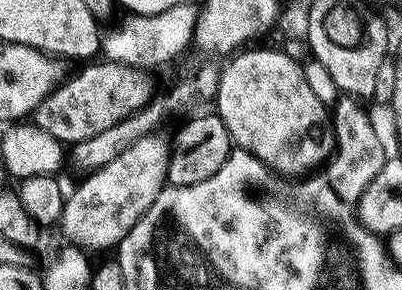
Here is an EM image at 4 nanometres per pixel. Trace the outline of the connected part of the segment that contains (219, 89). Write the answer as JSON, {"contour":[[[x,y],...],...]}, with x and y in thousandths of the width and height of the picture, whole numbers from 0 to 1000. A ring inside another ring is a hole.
{"contour":[[[697,166],[614,172],[580,197],[590,200],[550,248],[547,269],[542,255],[542,279],[532,297],[535,390],[547,397],[580,493],[595,514],[617,517],[644,559],[664,572],[694,579],[699,590],[736,586],[746,572],[746,555],[766,559],[786,531],[786,503],[766,459],[791,459],[796,431],[803,421],[808,428],[808,355],[796,352],[791,331],[781,331],[771,290],[761,290],[754,224],[739,203],[706,186]]]}

